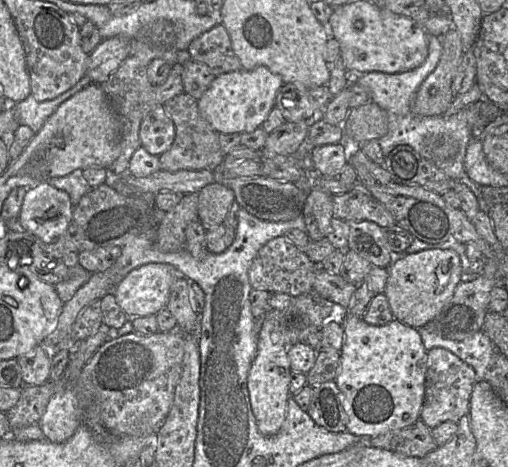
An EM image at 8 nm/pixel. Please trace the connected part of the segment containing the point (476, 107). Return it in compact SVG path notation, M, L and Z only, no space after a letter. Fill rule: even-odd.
M429 35L428 55L425 61L415 69L400 72L386 73L371 71L363 73L356 82L367 89L371 100L377 103L387 113L388 132L379 139L384 156L387 156L399 145L409 145L423 157L433 161L449 178L466 184L475 194L479 207L489 215L489 206L486 203L481 185L474 182L464 168L466 147L472 137L472 125L481 112L482 106L489 101L482 98L467 108L461 109L457 114L449 117L418 116L411 111L411 103L416 92L426 77L437 67L443 50L443 42L435 35Z

